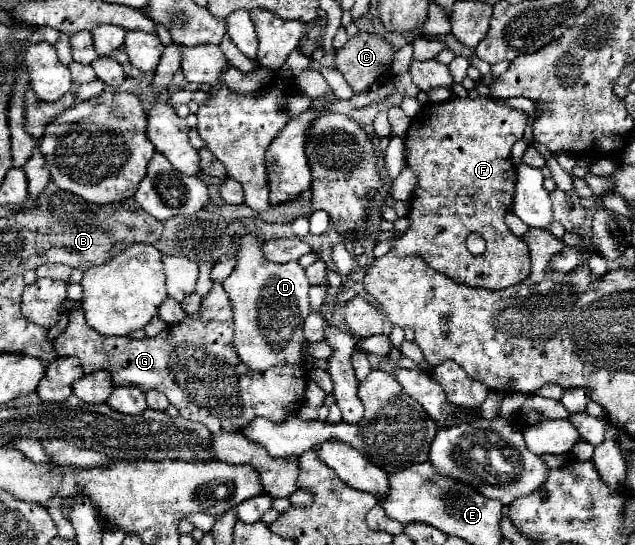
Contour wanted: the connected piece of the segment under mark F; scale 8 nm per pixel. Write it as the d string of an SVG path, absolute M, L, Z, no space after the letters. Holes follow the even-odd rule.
M477 96L477 98L451 98L447 102L439 102L439 104L433 104L433 102L427 102L419 114L411 120L411 126L407 130L407 138L405 138L405 154L407 154L407 164L413 168L413 172L417 174L419 178L419 184L417 184L417 190L415 190L415 198L411 202L411 212L409 212L409 228L405 232L405 236L401 236L397 242L395 242L395 252L397 254L421 254L425 258L427 264L431 264L437 272L453 278L455 282L461 282L465 286L473 286L473 288L487 288L487 290L503 290L503 288L509 288L509 286L515 286L519 282L523 282L527 276L529 276L529 250L527 246L523 244L521 238L517 238L503 222L503 216L505 212L512 210L513 205L513 192L515 192L515 166L511 162L511 146L521 140L525 128L527 128L527 122L529 122L531 114L527 114L525 110L517 110L517 108L511 108L507 104L501 104L501 102L493 102L493 98L483 98L483 96ZM471 232L477 232L483 236L483 240L487 242L487 248L483 254L475 256L467 250L465 246L465 240Z

